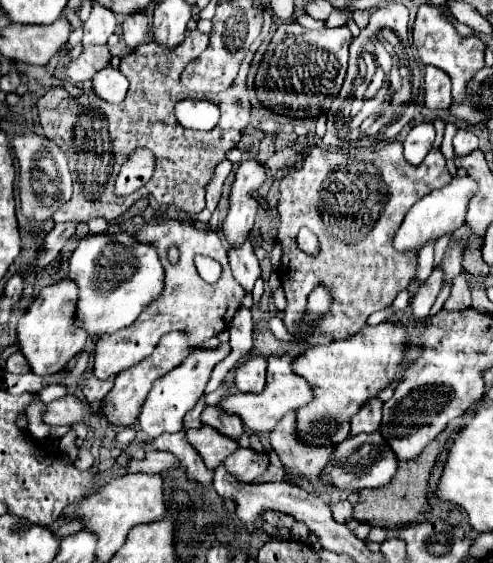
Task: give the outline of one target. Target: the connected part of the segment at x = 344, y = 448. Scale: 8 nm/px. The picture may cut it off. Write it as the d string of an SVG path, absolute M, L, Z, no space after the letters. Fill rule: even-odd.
M379 431L359 433L347 437L335 447L331 461L323 467L325 471L321 471L319 479L331 487L351 491L361 491L365 487L381 487L383 483L389 483L389 479L393 479L397 463L399 463L397 457L393 455L393 451L389 451L389 445L385 443L385 439L381 439Z

